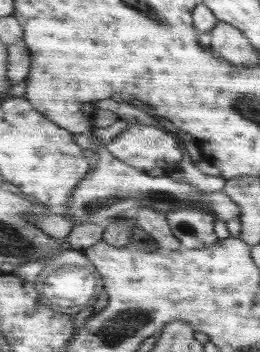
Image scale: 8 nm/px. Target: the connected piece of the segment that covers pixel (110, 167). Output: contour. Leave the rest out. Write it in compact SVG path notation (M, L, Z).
M92 118L90 122L92 124L90 132L93 135L93 143L98 145L97 155L100 157L100 162L87 171L69 196L65 216L73 220L75 225L81 222L100 222L107 226L112 218L119 214L135 218L141 206L149 206L165 215L171 210L179 210L181 206L201 206L201 208L207 208L215 216L216 221L224 222L237 216L242 217L241 208L222 189L203 195L194 185L173 179L170 172L162 176L150 176L145 171L139 171L127 165L120 158L114 158L109 153L106 143L94 133L96 126Z

